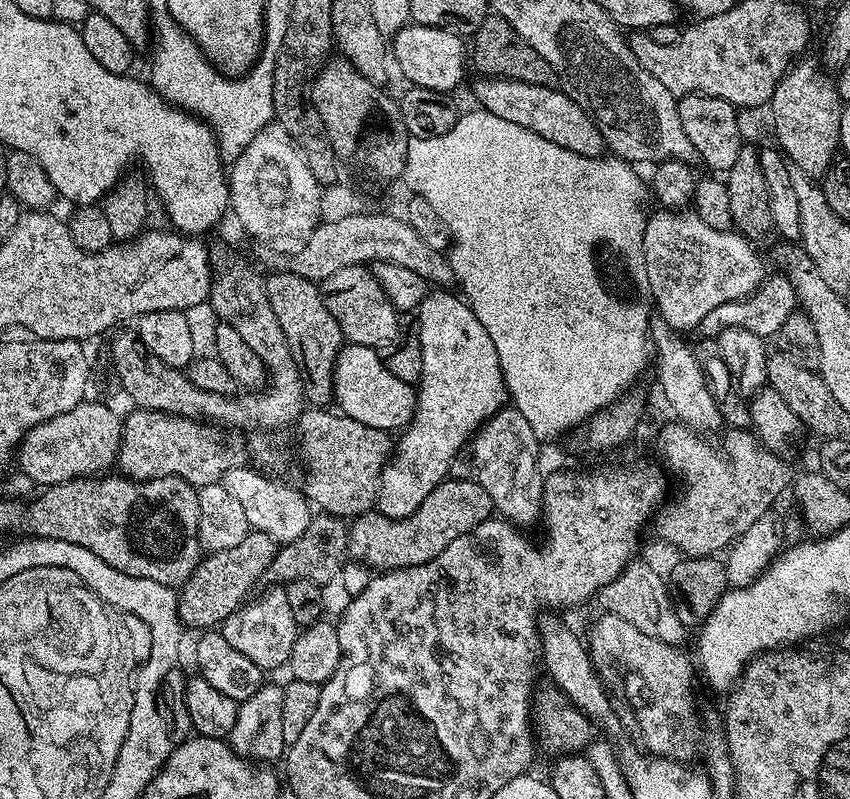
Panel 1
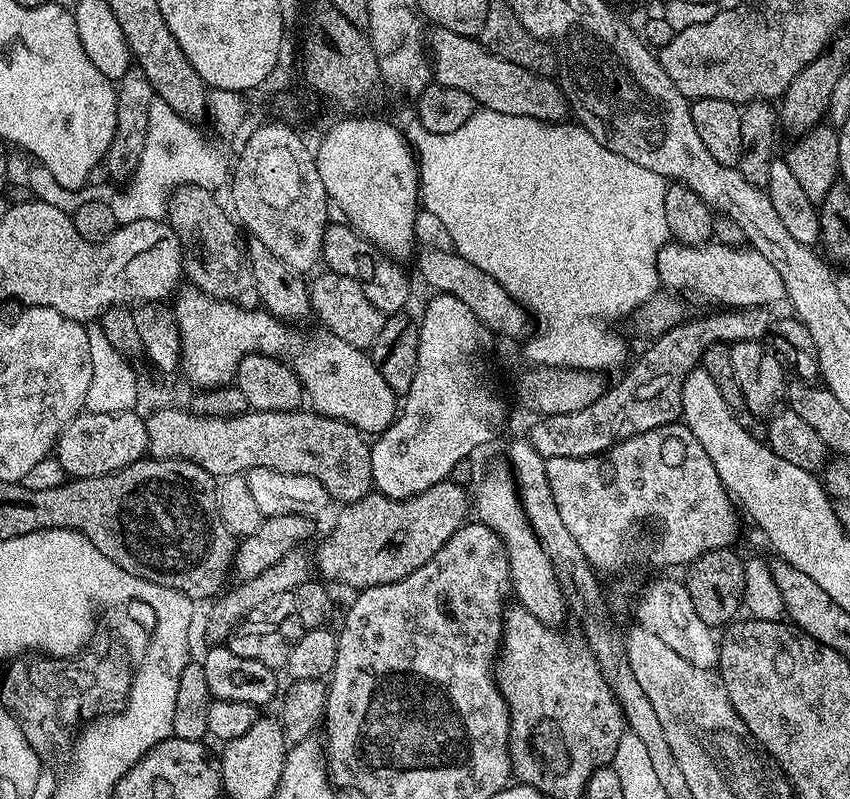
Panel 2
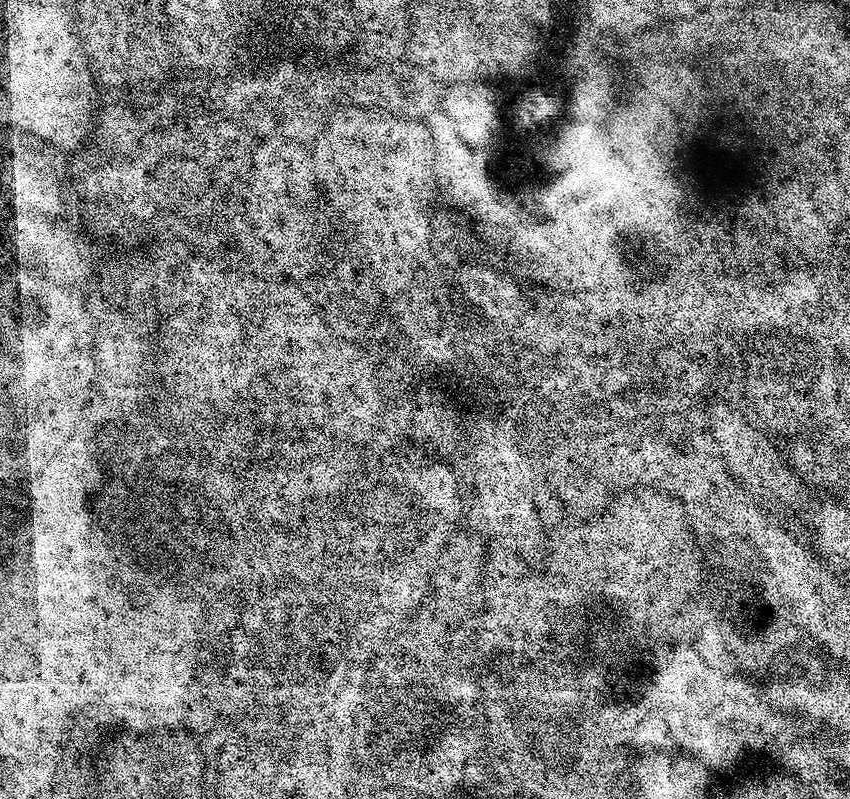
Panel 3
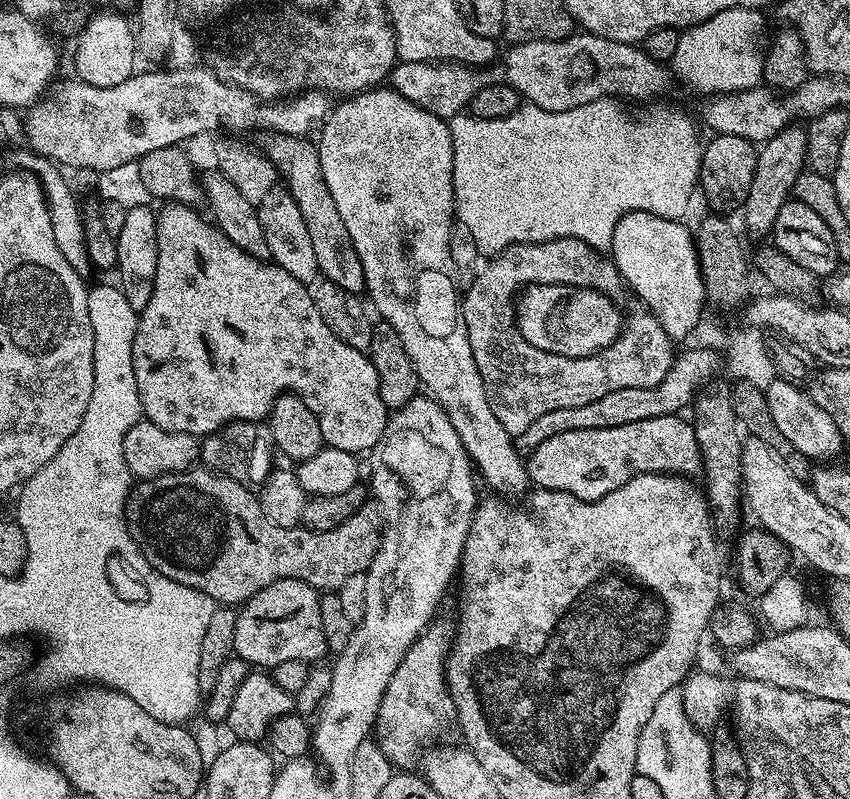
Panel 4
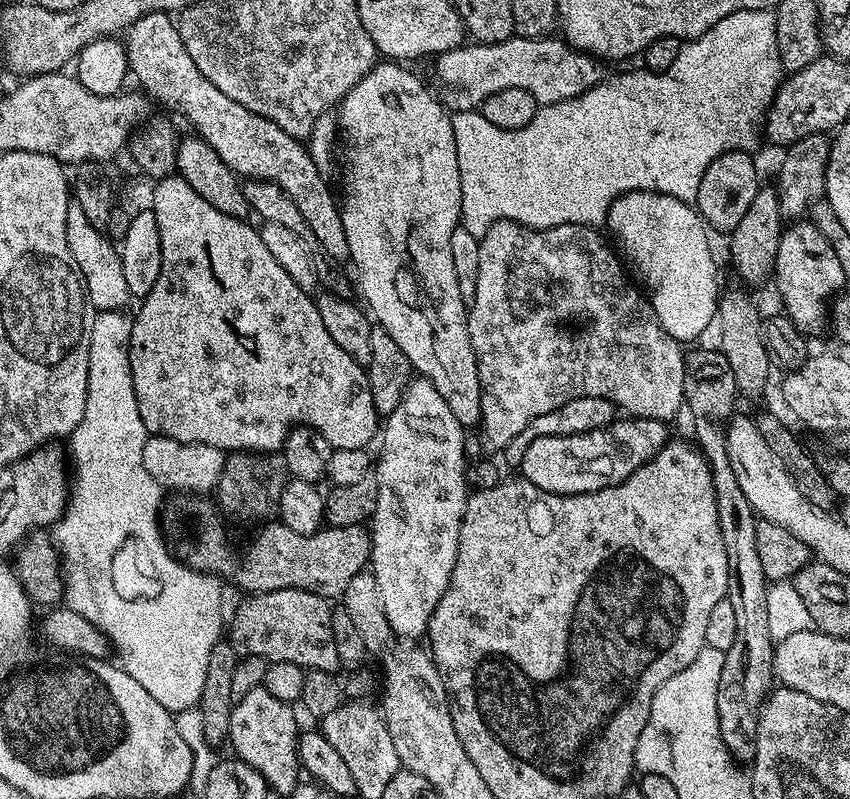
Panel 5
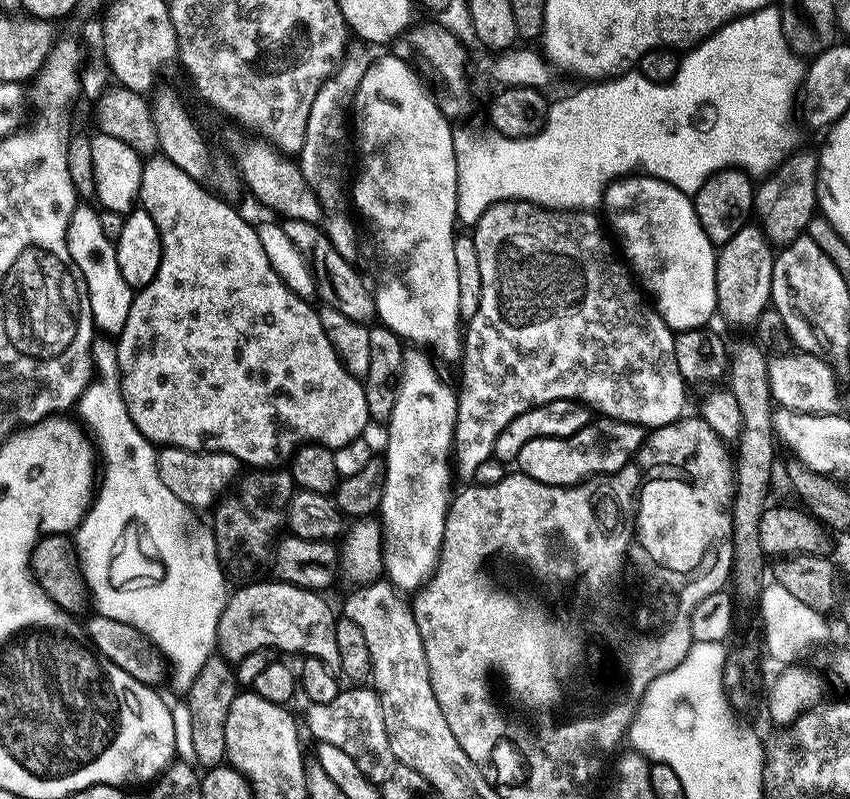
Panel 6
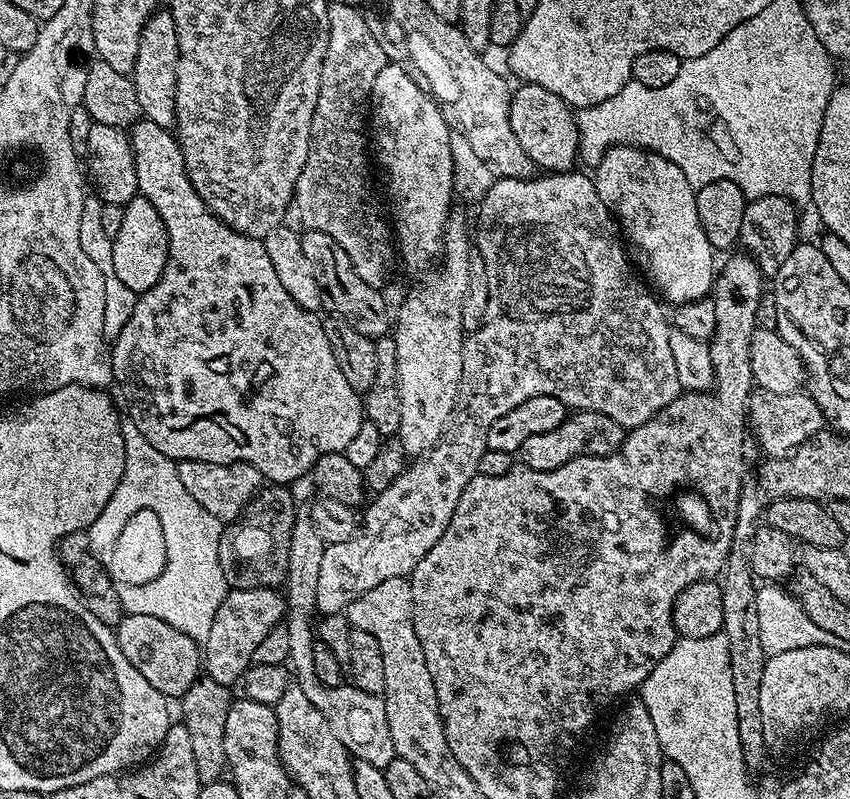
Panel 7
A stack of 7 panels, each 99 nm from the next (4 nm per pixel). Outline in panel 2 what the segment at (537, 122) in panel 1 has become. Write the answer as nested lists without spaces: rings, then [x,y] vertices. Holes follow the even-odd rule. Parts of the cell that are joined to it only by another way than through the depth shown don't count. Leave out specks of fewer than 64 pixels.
[[[433,27],[432,31],[432,54],[430,50],[431,75],[435,83],[442,86],[450,86],[454,90],[466,90],[476,99],[481,109],[489,108],[498,114],[518,114],[522,118],[534,118],[535,120],[547,120],[560,122],[569,115],[570,105],[564,99],[564,91],[555,79],[547,76],[539,76],[530,70],[522,70],[522,66],[514,66],[514,62],[506,62],[506,58],[498,58],[493,52],[487,52],[479,42],[479,39],[454,34],[445,28]]]

